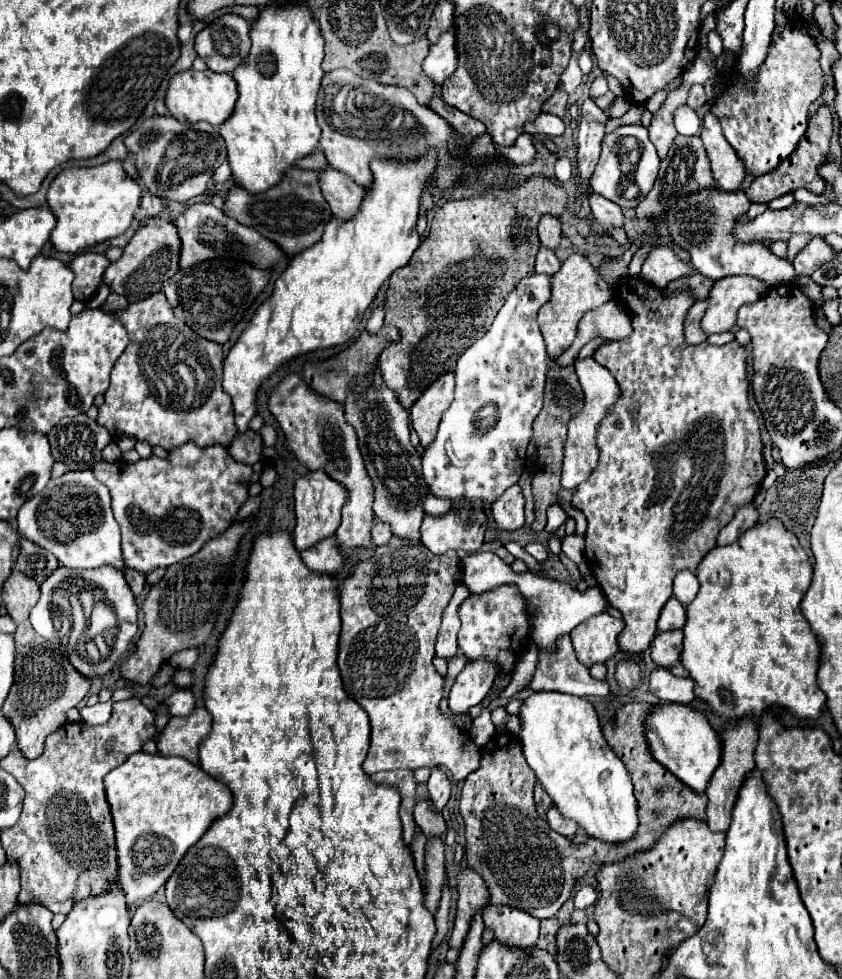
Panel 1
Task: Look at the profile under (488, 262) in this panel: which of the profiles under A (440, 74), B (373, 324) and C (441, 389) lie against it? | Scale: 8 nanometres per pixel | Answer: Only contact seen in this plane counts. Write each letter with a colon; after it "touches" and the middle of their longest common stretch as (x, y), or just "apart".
A: apart
B: touches (384, 311)
C: touches (428, 386)

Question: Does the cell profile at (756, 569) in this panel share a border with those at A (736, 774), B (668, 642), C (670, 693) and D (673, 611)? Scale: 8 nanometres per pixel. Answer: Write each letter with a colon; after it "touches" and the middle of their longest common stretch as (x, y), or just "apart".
A: touches (741, 718)
B: touches (681, 645)
C: touches (695, 685)
D: touches (685, 618)

